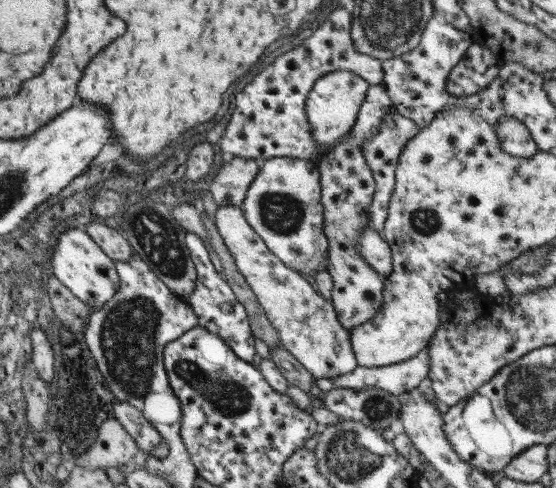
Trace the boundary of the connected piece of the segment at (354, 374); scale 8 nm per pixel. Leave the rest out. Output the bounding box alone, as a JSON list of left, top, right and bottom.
[329,337,432,395]

